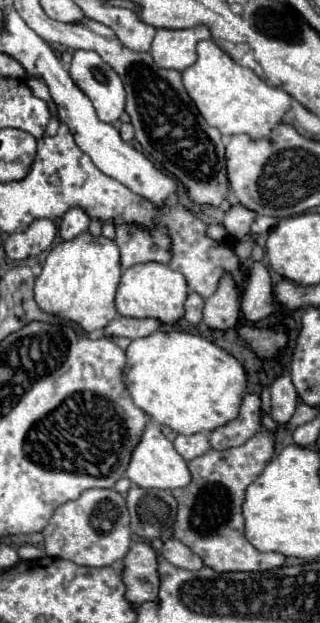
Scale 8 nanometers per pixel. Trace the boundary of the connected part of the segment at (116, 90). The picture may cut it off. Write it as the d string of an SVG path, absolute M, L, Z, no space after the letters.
M76 50L70 66L76 86L92 100L102 122L116 122L124 112L126 92L118 74L96 52Z

